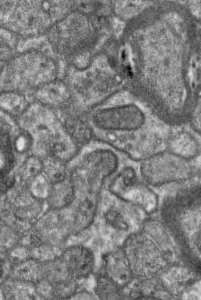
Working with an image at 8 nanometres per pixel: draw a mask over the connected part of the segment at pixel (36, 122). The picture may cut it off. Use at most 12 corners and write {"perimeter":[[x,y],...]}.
{"perimeter":[[30,98],[16,122],[30,156],[66,162],[80,145],[61,113]]}

